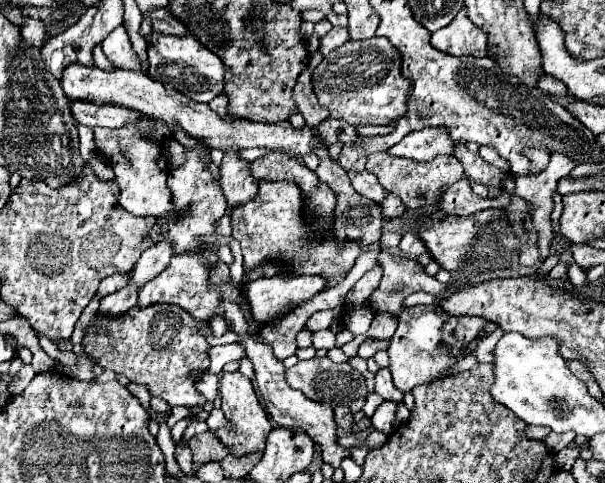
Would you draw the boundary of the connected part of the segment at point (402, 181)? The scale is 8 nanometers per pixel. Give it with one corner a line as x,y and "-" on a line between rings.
374,152
374,154
368,156
366,170
370,170
378,178
382,188
398,194
408,210
434,206
436,204
434,198
436,198
438,188
450,186
452,182
456,182
458,178
464,176
462,164
458,164
458,158
454,158
454,156
438,156
430,162
414,162
414,160
408,160
408,158
392,156
388,152

